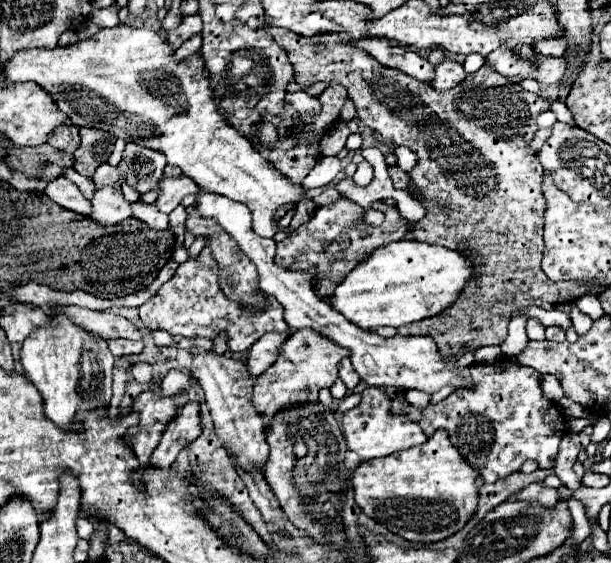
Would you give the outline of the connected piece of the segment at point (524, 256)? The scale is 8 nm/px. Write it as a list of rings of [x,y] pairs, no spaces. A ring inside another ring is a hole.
[[[267,26],[275,42],[287,50],[289,62],[295,68],[297,84],[315,84],[319,80],[341,84],[347,88],[349,98],[357,108],[359,120],[365,126],[379,132],[393,146],[407,146],[417,154],[417,164],[409,172],[411,184],[415,190],[407,190],[411,196],[423,198],[425,216],[413,224],[409,236],[413,240],[421,240],[427,244],[447,246],[465,256],[473,258],[473,278],[467,282],[465,290],[457,296],[457,302],[445,310],[445,314],[437,314],[437,318],[425,318],[421,322],[397,328],[401,336],[431,336],[437,342],[439,354],[445,358],[457,354],[463,346],[481,348],[489,344],[503,344],[505,328],[509,324],[509,314],[525,304],[551,302],[565,304],[581,298],[593,288],[593,282],[577,282],[577,280],[561,280],[551,282],[541,268],[544,252],[543,231],[545,198],[541,194],[543,170],[537,162],[537,156],[531,154],[529,142],[533,134],[539,130],[537,116],[549,108],[549,100],[523,90],[519,84],[509,82],[505,76],[497,74],[489,64],[483,64],[477,72],[469,74],[465,82],[457,84],[453,90],[437,92],[431,86],[413,88],[413,78],[401,74],[399,70],[391,70],[381,66],[367,52],[341,44],[335,36],[325,44],[313,44],[305,36],[293,34],[291,30],[271,28]]]

